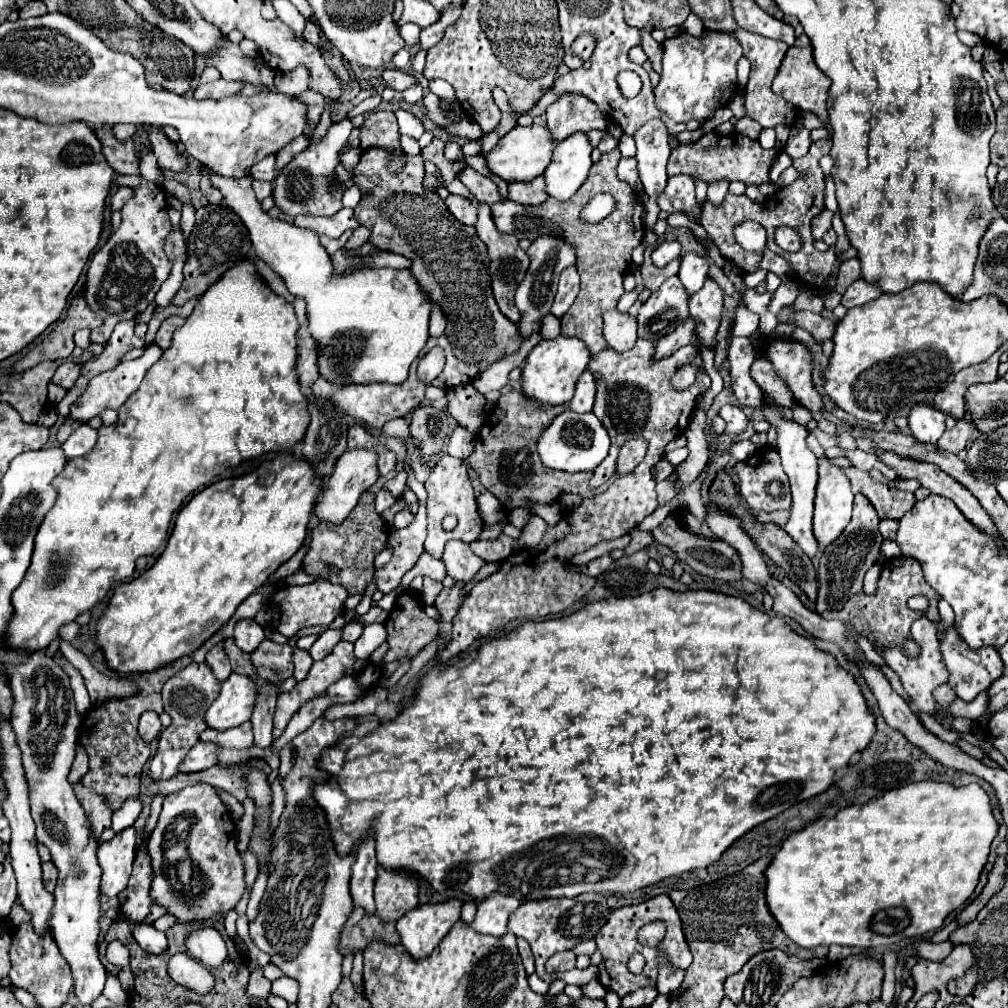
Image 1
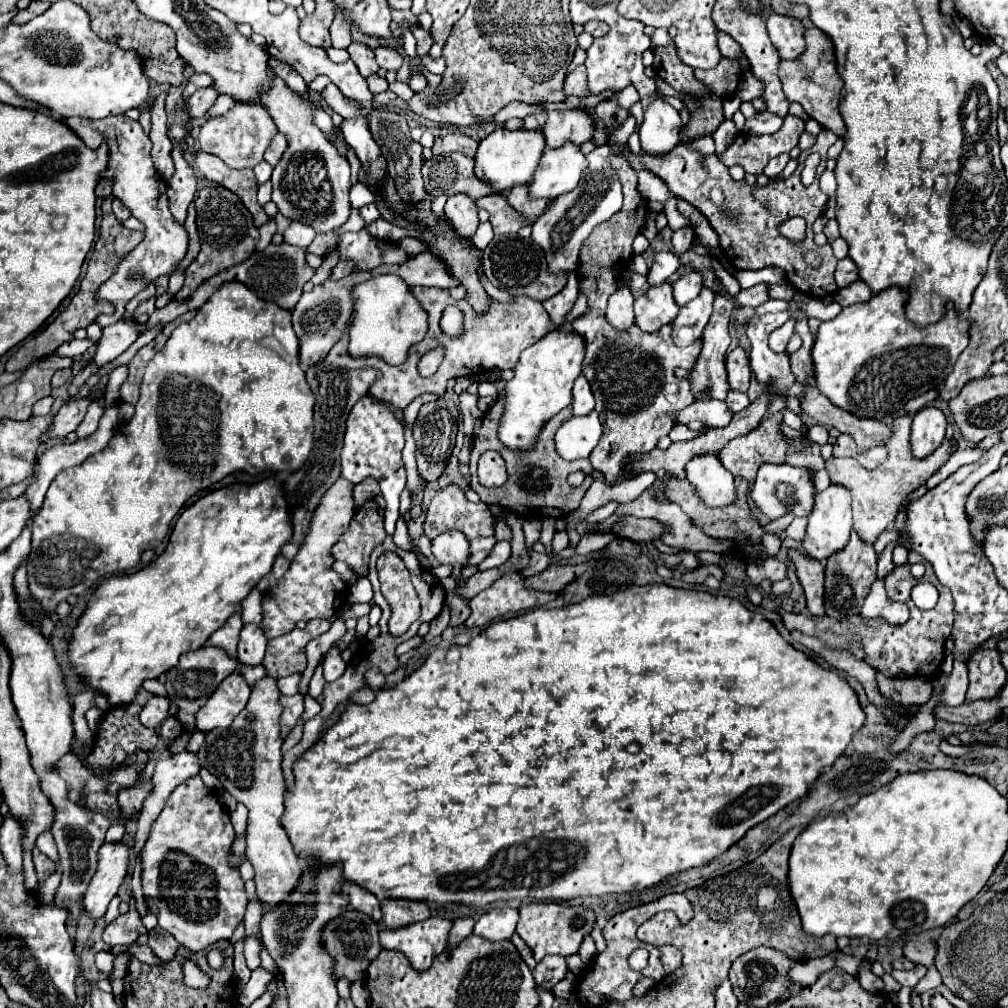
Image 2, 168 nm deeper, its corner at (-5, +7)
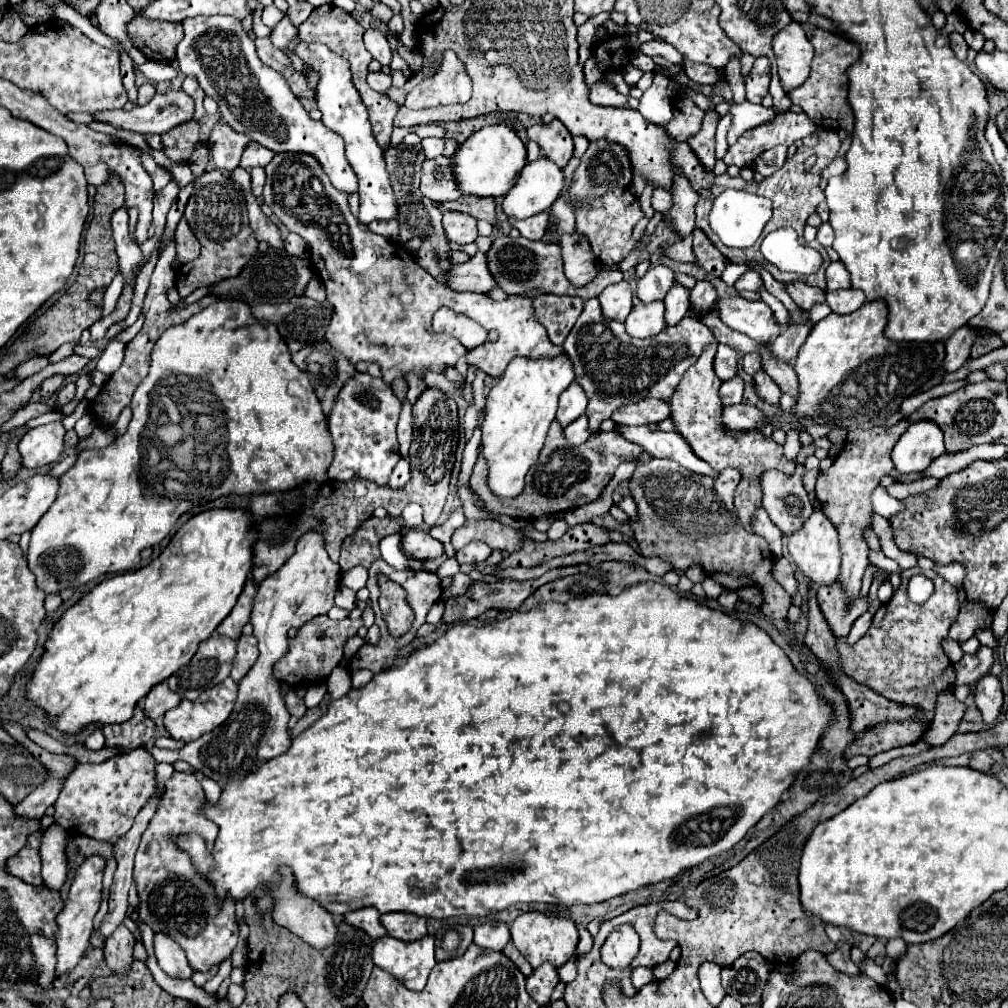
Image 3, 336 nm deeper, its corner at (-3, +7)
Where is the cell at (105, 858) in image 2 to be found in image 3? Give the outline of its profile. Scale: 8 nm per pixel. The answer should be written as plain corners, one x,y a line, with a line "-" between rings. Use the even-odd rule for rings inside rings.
92,855
76,869
76,875
72,879
72,887
70,887
68,899
64,903
64,909
56,917
56,923
58,923
58,931
54,933
56,957
58,957
56,971
54,971
56,977
68,975
78,965
78,961
82,959
82,955
88,949
88,939
90,939
90,933
92,933
92,919
94,919
96,911
100,909
104,865
106,865
106,861
100,855

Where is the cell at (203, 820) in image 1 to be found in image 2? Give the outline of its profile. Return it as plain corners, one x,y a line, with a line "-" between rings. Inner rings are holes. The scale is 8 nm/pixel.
200,775
188,777
168,797
142,847
142,889
148,911
190,951
204,951
220,939
230,939
246,911
246,889
240,869
230,865
236,833
230,815
218,803

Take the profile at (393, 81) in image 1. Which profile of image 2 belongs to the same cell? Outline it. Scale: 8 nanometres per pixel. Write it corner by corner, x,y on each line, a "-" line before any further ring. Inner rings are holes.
378,47
376,51
376,61
382,69
386,71
398,71
402,67
402,55
396,53
396,49
390,47

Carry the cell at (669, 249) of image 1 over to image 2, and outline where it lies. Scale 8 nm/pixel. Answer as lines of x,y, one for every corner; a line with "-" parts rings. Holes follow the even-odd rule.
658,251
652,257
652,265
648,271
648,285
660,285
670,279
672,273
676,273
680,261
672,251

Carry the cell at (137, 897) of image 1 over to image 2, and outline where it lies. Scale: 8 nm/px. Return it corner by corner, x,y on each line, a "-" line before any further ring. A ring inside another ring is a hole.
130,897
130,911
126,915
118,915
112,923
106,925
104,929
104,941
106,945
130,945
134,943
140,935
148,933
140,913
136,911
136,899

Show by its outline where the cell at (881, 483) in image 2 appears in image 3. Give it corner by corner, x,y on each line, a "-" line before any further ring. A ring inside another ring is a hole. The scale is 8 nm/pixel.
903,419
894,427
872,427
872,429
854,429
848,433
848,439
840,451
840,455
834,459
832,467
828,471
820,471
818,483
816,483
816,495
822,503
822,511
832,521
832,525
838,531
840,537
840,551
842,551
842,565
838,573
838,583
842,585
846,599
854,601
858,599
860,585
864,571
868,567
868,545
864,541
864,529
870,527
870,495
878,487
880,477
890,475
894,471
894,463
890,461
892,447
909,427
908,421

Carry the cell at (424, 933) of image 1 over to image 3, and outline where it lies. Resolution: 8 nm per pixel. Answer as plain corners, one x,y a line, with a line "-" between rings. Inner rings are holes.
426,935
422,941
414,941
410,945
404,941
394,941
394,937
384,937
374,943
372,961
410,991
422,991
432,967
436,965
434,937

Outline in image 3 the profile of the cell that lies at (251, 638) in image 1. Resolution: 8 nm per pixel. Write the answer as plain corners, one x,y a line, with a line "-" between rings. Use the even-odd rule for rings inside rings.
242,635
238,639
238,653
234,657
234,667
232,667
230,677
238,683
252,669
256,659
258,659
258,641
256,641
256,637

